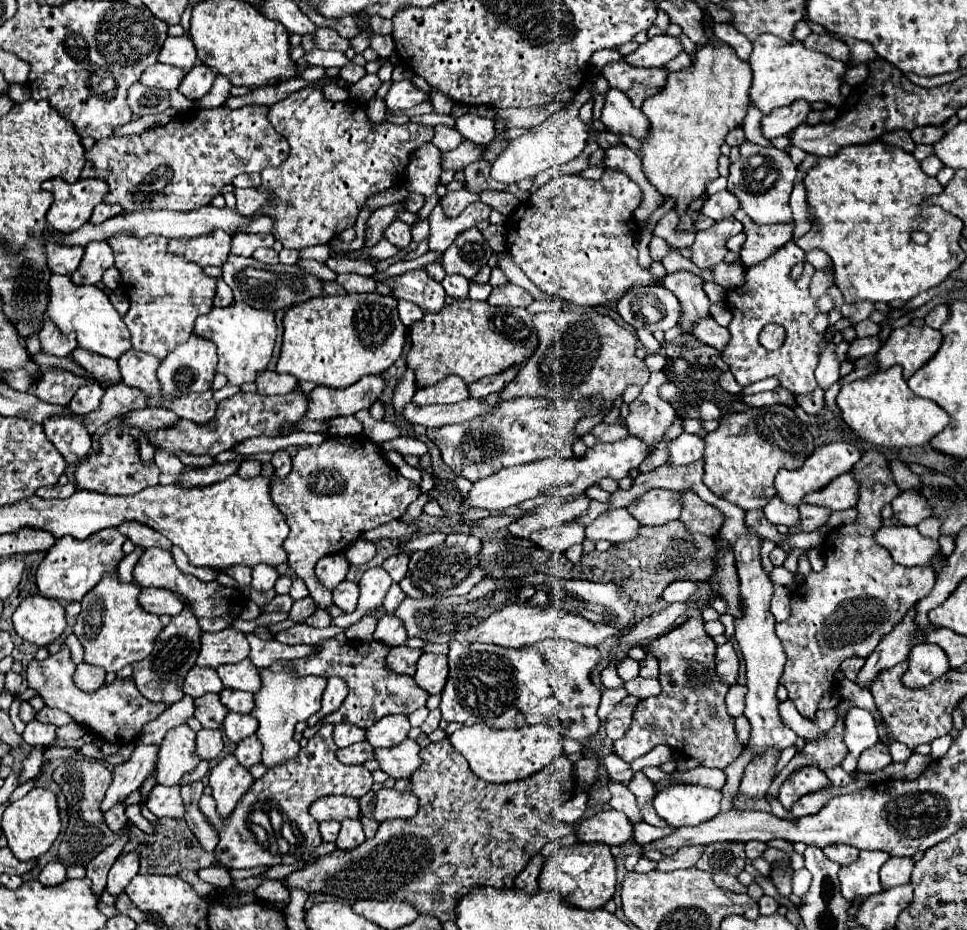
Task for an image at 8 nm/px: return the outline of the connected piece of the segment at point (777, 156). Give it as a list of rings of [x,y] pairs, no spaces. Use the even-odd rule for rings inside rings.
[[[745,141],[741,145],[739,159],[731,165],[727,191],[737,197],[739,207],[745,213],[749,213],[749,217],[757,225],[767,225],[767,223],[793,223],[793,215],[791,215],[791,207],[789,207],[789,195],[791,195],[791,189],[793,189],[795,173],[797,173],[797,167],[791,161],[791,157],[789,157],[787,151],[779,151],[775,147],[761,147],[761,145],[755,145],[755,143]],[[757,159],[769,159],[773,163],[771,171],[775,171],[777,177],[775,177],[775,183],[769,189],[765,189],[763,187],[763,181],[757,181],[757,177],[755,177],[755,169],[759,165]]]

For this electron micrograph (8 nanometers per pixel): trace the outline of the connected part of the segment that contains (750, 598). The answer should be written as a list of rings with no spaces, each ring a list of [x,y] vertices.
[[[747,527],[747,533],[739,535],[733,545],[737,571],[741,579],[741,609],[743,609],[743,615],[735,619],[735,629],[737,629],[735,639],[739,641],[743,661],[747,667],[745,717],[751,723],[749,745],[755,749],[755,755],[761,755],[767,747],[785,749],[789,745],[795,745],[797,741],[797,735],[781,723],[777,713],[779,701],[775,697],[775,689],[779,685],[779,677],[785,665],[785,651],[779,637],[775,635],[775,619],[769,611],[769,601],[773,597],[773,583],[761,565],[759,549],[761,549],[761,537],[751,527]]]

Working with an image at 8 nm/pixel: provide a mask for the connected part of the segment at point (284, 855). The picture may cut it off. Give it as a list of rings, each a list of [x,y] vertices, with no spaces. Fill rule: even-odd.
[[[323,725],[309,739],[307,747],[299,749],[293,761],[285,761],[285,765],[277,765],[277,769],[267,769],[261,779],[255,779],[255,783],[249,787],[249,793],[241,797],[241,805],[233,809],[233,817],[225,817],[225,821],[217,817],[213,797],[203,795],[199,799],[199,811],[219,833],[219,861],[233,869],[249,869],[259,865],[289,865],[307,859],[311,851],[321,845],[319,825],[309,815],[311,803],[337,793],[359,799],[373,785],[373,777],[363,765],[343,765],[337,761],[335,751],[337,745],[333,743],[333,725]]]

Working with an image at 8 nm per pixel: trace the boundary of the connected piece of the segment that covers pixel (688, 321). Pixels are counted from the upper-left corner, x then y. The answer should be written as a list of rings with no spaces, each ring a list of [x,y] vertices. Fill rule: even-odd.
[[[677,271],[663,279],[663,287],[667,287],[681,305],[681,317],[679,327],[685,333],[691,333],[693,323],[709,317],[711,301],[703,291],[703,279],[689,273],[689,271]]]

